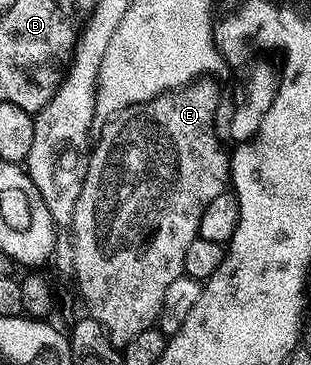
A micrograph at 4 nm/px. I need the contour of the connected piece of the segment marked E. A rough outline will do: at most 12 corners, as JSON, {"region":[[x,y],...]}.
{"region":[[220,84],[98,132],[69,224],[90,318],[159,322],[228,190]]}

